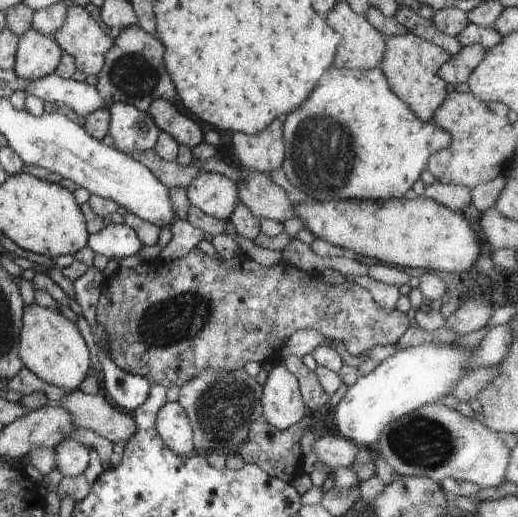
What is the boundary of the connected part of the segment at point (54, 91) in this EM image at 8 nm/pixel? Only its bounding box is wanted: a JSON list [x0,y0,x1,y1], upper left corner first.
[25,74,108,117]

